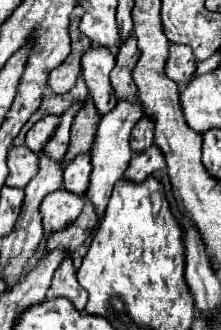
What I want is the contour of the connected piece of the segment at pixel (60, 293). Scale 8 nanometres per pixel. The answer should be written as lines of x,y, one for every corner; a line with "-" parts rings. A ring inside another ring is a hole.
70,257
60,263
60,267
54,273
52,285
46,293
46,299
56,299
56,297
70,299
78,311
84,311
84,307
86,307
88,293
78,285
76,271
74,271
74,265
72,265

